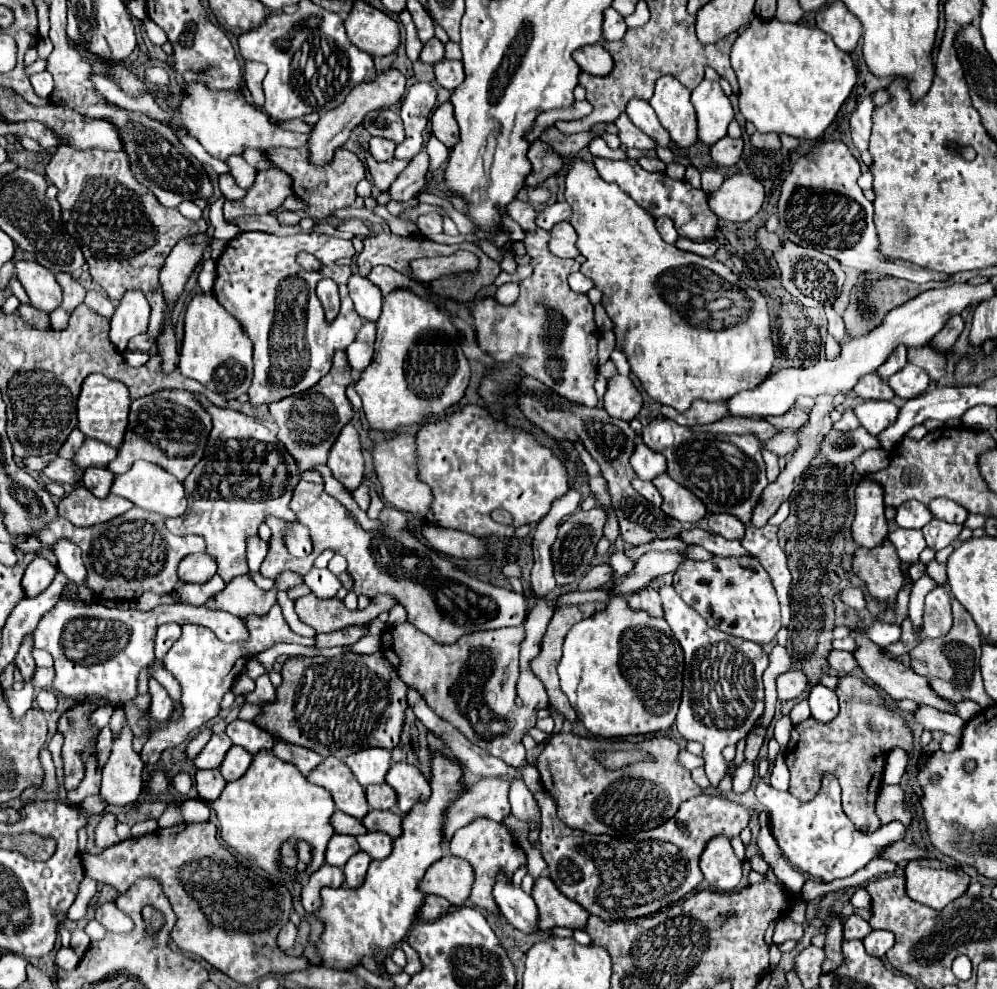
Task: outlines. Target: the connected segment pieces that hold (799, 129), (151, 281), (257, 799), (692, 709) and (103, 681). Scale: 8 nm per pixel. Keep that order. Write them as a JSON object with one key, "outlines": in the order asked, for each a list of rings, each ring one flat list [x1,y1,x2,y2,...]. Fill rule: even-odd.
{"outlines":[[[754,18,750,26,736,38,730,62,740,82,742,116,760,132,776,132,808,140,816,140,822,136,858,80,852,58,844,50,840,50,826,32,822,32,820,28,806,28,802,24,784,24,776,18,766,22]],[[60,146,56,154,52,156,50,164,46,166,46,178,60,190,58,202,62,206,62,222,66,226,66,232,72,238,76,238,76,242,82,246,92,280,98,282,102,290,108,294,108,298,112,300,120,300,126,290,144,292,152,308,147,333,156,340,162,334,162,326,164,326,166,312,168,312,158,274,164,266,166,256,182,238,206,232,208,228,206,220,204,224,194,224,188,218,184,218,176,208,162,206,148,188,144,188,142,184,134,180,124,152,108,152,108,150,98,150,98,148,96,150,74,150,70,146]],[[260,750,246,774,236,782,228,782,222,794,208,804,218,816,222,840,242,856,252,858,266,872,278,872,280,848,290,840,304,840,312,848,312,862,306,874,312,874,324,864,326,844,334,834,330,824,334,802,324,788,308,782,298,768,276,758,272,750]],[[672,586,658,588,658,594,662,598,664,620,670,624,686,654,684,690,676,716,676,728,686,740,696,740,704,746,706,776,712,786,718,786,726,772,722,750,746,738,756,720,764,714,762,672,768,666,768,654,754,642,710,628]],[[60,598,54,608,40,618,32,640,34,648,52,654,56,670,52,686,60,694,72,696,74,700,98,696,104,704,118,704,130,702,138,696,138,674,154,662,154,636,158,626,166,622,208,626,222,642,238,642,238,638,246,638,246,626,242,626,240,618,206,606,180,602,158,606,150,612,138,612,130,608,120,610,100,604,84,604,76,598],[64,600,68,600,68,606]]]}

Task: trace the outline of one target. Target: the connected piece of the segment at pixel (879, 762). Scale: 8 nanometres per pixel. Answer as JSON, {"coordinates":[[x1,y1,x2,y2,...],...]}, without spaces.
{"coordinates":[[840,676,836,694,840,698,840,714,826,724,808,718,792,726,792,738,786,748,786,766,790,770,788,792,800,802,808,802,820,788,820,778,826,772,836,774,842,786,842,810,862,832,878,830,880,818,876,816,876,798,882,784,882,772,890,750,902,748,908,760,918,756,914,748,912,730,906,726,900,712,892,710,874,686,868,686,856,676]]}

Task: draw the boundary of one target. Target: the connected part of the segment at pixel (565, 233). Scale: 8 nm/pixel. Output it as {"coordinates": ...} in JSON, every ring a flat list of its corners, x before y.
{"coordinates":[[558,222,558,226,554,226,550,230,550,242,548,248,554,256,558,258,576,258,580,252,576,248,576,230,572,228,570,222]]}

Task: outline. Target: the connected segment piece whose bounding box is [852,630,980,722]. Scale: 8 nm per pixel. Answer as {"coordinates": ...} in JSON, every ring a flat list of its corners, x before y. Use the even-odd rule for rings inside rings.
{"coordinates":[[852,630,852,638,854,638,856,644,858,644,858,650,854,652,854,658,858,660,858,664,860,664,860,668,864,670,864,674,866,674,870,680,874,680,874,684,880,686,880,688,882,688,886,694,890,694,894,700,904,700,904,698,916,700,918,704,932,706,932,708,936,708,936,710,940,710,940,712,958,714,958,716,960,716,962,720,966,720,966,722,970,722,970,720,980,712,980,706,978,706,976,702,972,702,972,700,948,702,948,700,944,700,942,696,938,696,938,694,930,688,930,684,928,684,926,678,922,678,920,674,916,674,912,668,908,668,908,666,896,662,894,658,888,658,874,642,866,640,858,630]]}

